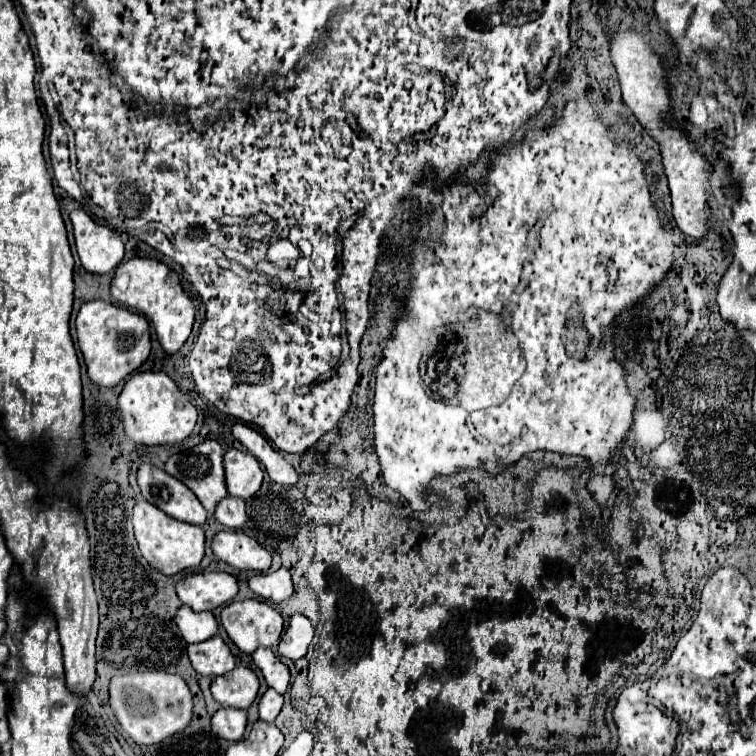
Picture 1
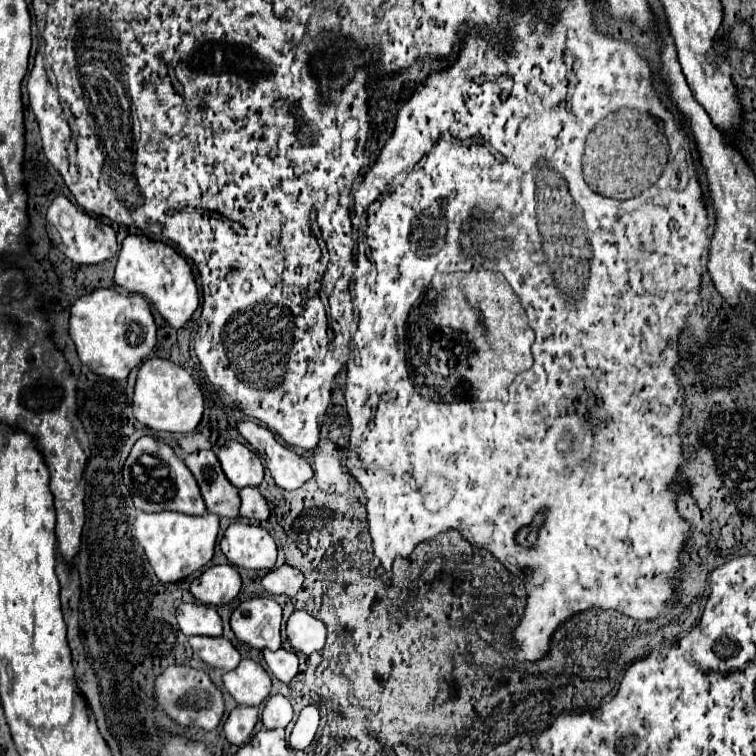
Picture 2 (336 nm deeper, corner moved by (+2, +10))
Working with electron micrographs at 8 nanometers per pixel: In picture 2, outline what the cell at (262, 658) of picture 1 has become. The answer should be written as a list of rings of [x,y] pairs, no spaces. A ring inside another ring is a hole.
[[[263,649],[263,657],[265,657],[269,671],[283,683],[289,683],[299,671],[299,659],[293,651]]]

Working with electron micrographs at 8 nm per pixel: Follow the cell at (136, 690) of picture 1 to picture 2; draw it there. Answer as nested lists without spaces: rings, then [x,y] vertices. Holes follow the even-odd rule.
[[[171,665],[167,667],[157,679],[155,679],[155,701],[165,711],[167,717],[171,717],[175,723],[183,727],[201,727],[205,731],[211,731],[219,725],[223,717],[223,697],[221,691],[211,683],[207,673],[197,671],[189,665]]]

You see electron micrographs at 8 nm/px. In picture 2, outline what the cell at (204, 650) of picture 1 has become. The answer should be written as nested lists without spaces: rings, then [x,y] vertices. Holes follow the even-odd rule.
[[[189,637],[189,645],[203,659],[203,663],[215,669],[231,671],[241,661],[239,651],[225,637]]]

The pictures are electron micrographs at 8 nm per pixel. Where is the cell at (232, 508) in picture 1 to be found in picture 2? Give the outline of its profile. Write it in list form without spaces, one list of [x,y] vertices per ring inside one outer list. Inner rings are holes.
[[[245,487],[239,491],[241,497],[241,517],[263,521],[269,517],[269,507],[265,497],[259,493],[257,487]]]

